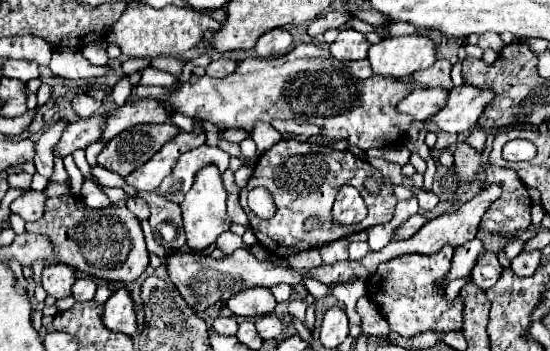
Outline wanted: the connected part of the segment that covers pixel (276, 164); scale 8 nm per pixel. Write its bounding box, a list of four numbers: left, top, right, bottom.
[240,139,396,257]

